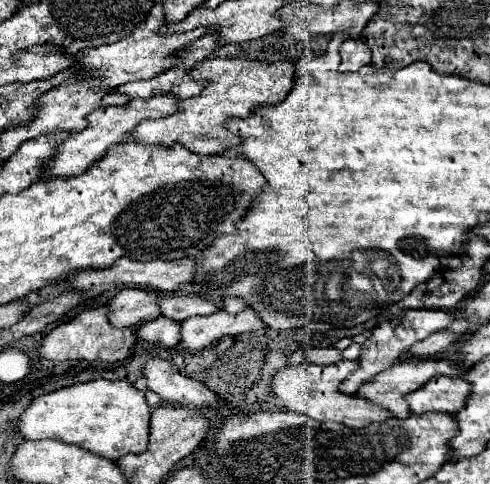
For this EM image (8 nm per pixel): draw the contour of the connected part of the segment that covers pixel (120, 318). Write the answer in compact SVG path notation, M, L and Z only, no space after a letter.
M122 288L110 302L110 322L114 326L138 326L142 324L144 320L154 320L156 316L160 316L160 294L156 292L148 292L148 290L142 290L142 288Z

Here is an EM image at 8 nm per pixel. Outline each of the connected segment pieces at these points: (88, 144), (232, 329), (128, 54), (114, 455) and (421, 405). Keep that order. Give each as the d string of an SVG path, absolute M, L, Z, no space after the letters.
M164 92L160 96L152 96L152 98L136 98L134 102L128 102L126 106L106 106L106 108L98 108L96 114L88 116L88 126L70 136L64 146L58 148L56 156L50 160L44 176L76 176L88 170L90 164L94 164L96 160L100 160L106 150L114 144L118 144L128 132L132 132L142 120L158 120L164 116L170 116L172 112L180 110L180 98L176 98L176 94L172 92Z
M246 308L240 314L218 310L210 316L194 316L184 320L180 346L190 350L202 350L214 340L220 340L222 336L238 336L242 332L254 332L262 328L266 328L266 324L252 308Z
M156 4L156 6L152 6L146 22L142 26L138 26L132 36L122 38L120 42L106 44L106 46L84 52L84 60L80 62L80 68L86 68L86 70L90 70L92 76L102 78L104 86L108 86L108 88L116 88L116 86L132 82L132 80L148 80L168 68L174 68L180 52L184 52L186 46L190 42L194 42L196 38L210 32L210 28L194 28L190 32L160 34L162 26L168 26L166 16L164 16L164 4Z
M98 378L36 398L22 414L18 428L26 440L56 438L80 444L98 456L120 460L126 454L142 454L148 448L150 416L152 410L142 390L124 380L110 382Z
M432 378L428 384L408 394L408 404L414 414L426 412L460 412L466 408L466 400L472 392L472 384L462 378Z

